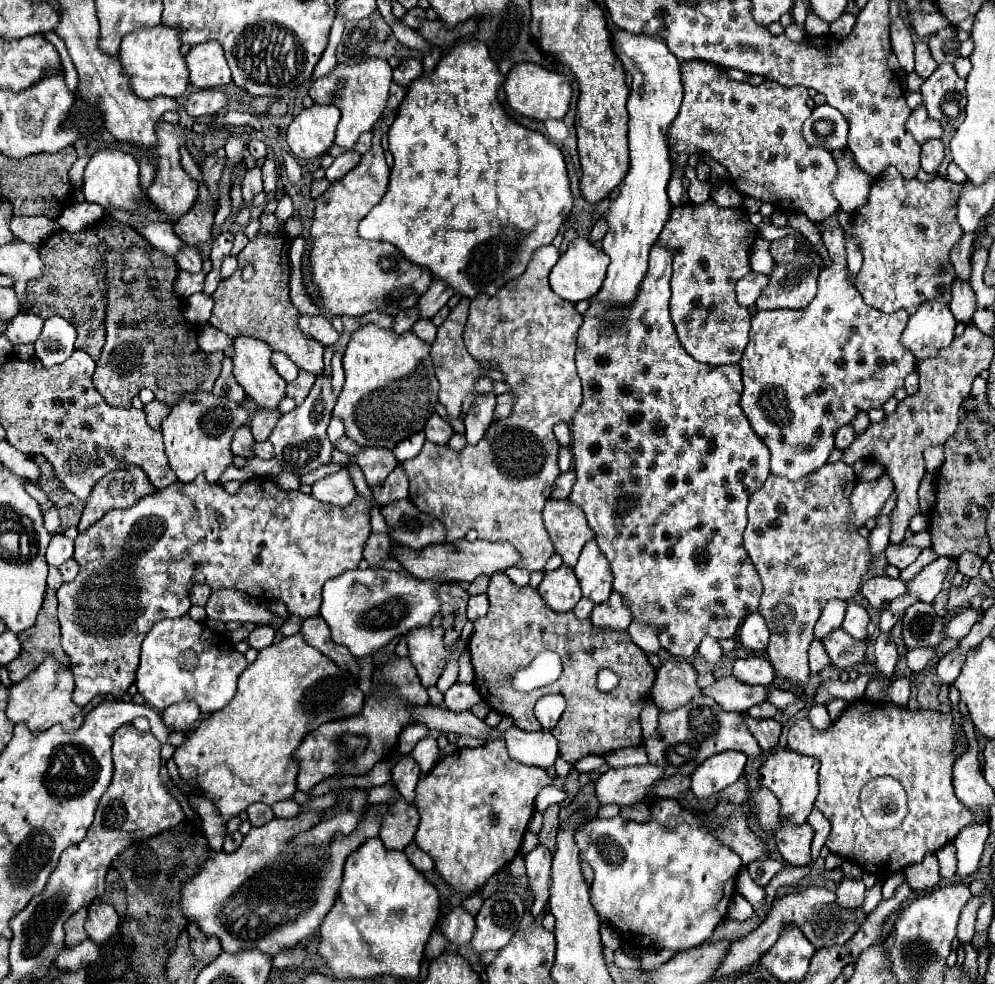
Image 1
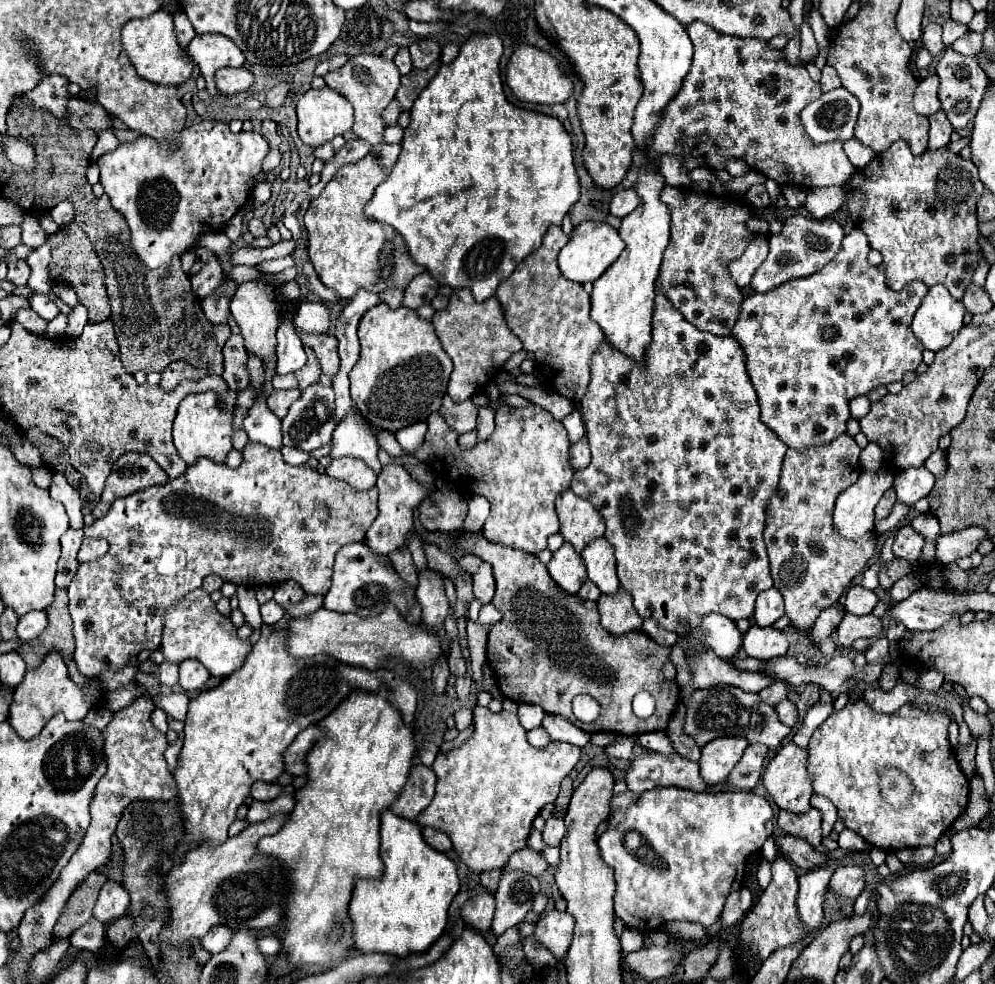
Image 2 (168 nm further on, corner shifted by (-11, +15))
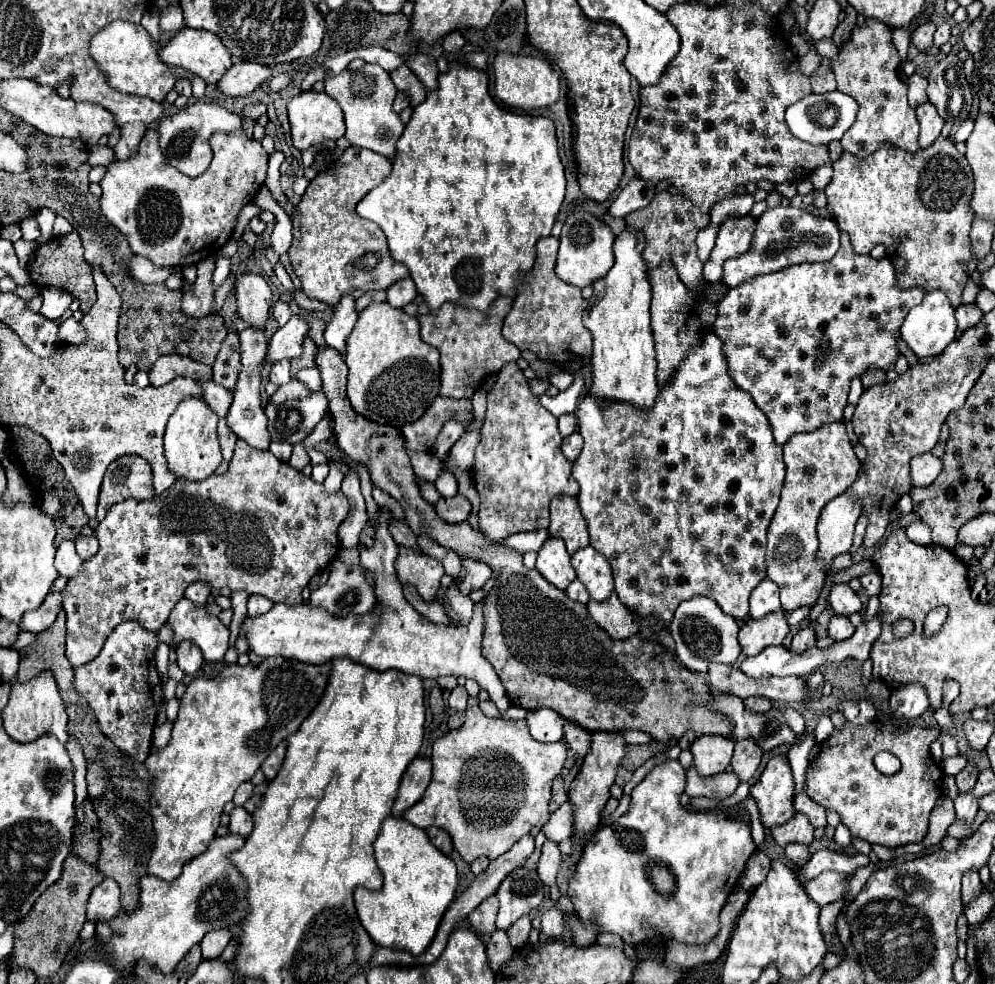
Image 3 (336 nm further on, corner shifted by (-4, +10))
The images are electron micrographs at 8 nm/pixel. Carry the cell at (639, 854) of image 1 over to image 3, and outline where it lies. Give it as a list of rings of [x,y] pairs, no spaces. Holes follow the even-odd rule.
[[[668,760],[662,768],[654,768],[630,794],[630,810],[618,818],[612,826],[600,828],[578,862],[576,874],[570,880],[568,896],[574,902],[576,914],[588,922],[594,918],[600,932],[618,934],[626,944],[638,946],[643,942],[664,946],[664,940],[678,940],[684,944],[706,944],[718,932],[718,914],[736,888],[738,876],[744,870],[746,860],[756,850],[750,836],[750,818],[740,804],[734,808],[734,816],[728,810],[688,810],[682,806],[682,782],[684,768],[676,760]],[[654,868],[670,872],[674,888],[660,892],[652,884],[656,880]]]

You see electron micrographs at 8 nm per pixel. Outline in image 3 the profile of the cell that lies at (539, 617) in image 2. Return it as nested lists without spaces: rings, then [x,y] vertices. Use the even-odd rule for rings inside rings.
[[[322,346],[316,352],[316,368],[322,374],[322,392],[326,394],[330,402],[330,414],[334,418],[334,434],[338,446],[344,450],[344,454],[360,464],[364,464],[372,476],[372,482],[380,486],[384,492],[388,492],[392,498],[396,498],[404,512],[406,522],[412,528],[416,536],[428,536],[440,546],[464,556],[474,558],[480,562],[488,562],[492,572],[496,574],[494,586],[490,594],[484,598],[484,658],[492,662],[500,682],[506,688],[506,694],[514,706],[522,706],[526,710],[536,708],[550,708],[558,712],[562,718],[586,728],[588,732],[622,732],[622,730],[642,730],[652,734],[658,742],[668,742],[668,738],[682,738],[682,734],[692,728],[696,736],[702,734],[720,734],[726,736],[730,732],[728,718],[720,714],[712,714],[706,710],[706,704],[710,702],[710,690],[704,678],[692,670],[686,670],[678,662],[674,662],[674,652],[670,652],[666,646],[660,646],[656,642],[650,642],[642,638],[640,634],[634,634],[624,640],[612,640],[596,622],[590,618],[586,604],[570,600],[562,590],[556,586],[550,586],[538,570],[528,570],[522,562],[522,554],[504,546],[496,544],[490,538],[486,538],[480,530],[474,530],[468,522],[460,524],[446,524],[440,520],[434,512],[434,506],[428,504],[418,490],[416,476],[410,464],[410,458],[402,450],[402,434],[392,426],[380,426],[376,422],[366,420],[364,416],[356,414],[348,402],[346,396],[346,376],[348,366],[344,364],[344,358],[330,346]],[[690,694],[700,694],[702,700],[688,712]]]

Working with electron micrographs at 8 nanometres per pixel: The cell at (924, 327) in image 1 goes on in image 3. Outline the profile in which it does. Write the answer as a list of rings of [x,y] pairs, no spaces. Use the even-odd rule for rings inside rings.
[[[932,290],[924,296],[924,300],[914,306],[908,316],[902,322],[900,328],[902,340],[908,344],[908,348],[918,356],[938,356],[956,336],[956,318],[954,318],[954,308],[950,306],[946,294],[942,290]]]

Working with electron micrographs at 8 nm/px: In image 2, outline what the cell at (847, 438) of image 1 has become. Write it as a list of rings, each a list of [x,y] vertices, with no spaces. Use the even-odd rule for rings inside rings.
[[[865,395],[855,397],[855,399],[851,401],[851,417],[855,417],[855,419],[865,417],[865,413],[869,413],[869,405],[871,405],[871,401],[869,401]]]

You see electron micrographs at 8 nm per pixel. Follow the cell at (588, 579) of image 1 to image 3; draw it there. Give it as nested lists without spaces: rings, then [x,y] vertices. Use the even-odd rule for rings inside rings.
[[[592,546],[578,550],[578,554],[572,556],[572,566],[578,574],[578,580],[588,588],[594,600],[602,602],[614,592],[610,564],[606,562],[604,554],[598,554],[598,550]]]

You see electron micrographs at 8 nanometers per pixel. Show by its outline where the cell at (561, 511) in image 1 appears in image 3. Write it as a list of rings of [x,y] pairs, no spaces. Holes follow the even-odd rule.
[[[564,494],[554,496],[550,504],[550,518],[552,518],[550,528],[548,528],[550,536],[562,538],[570,554],[588,546],[586,520],[574,496],[564,496]]]

